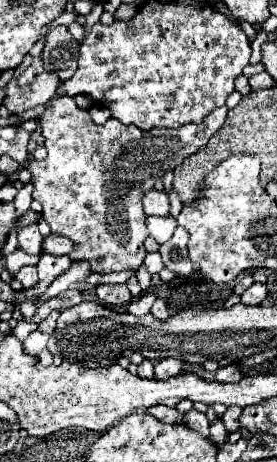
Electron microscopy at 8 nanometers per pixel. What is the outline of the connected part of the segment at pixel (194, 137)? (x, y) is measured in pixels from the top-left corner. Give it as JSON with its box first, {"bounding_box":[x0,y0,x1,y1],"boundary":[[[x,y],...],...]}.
{"bounding_box":[25,94,227,272],"boundary":[[[55,94],[41,114],[41,128],[47,148],[45,160],[31,158],[25,162],[27,170],[33,174],[33,200],[41,202],[43,220],[51,226],[53,234],[73,240],[79,248],[71,252],[71,260],[87,260],[93,272],[119,272],[125,268],[139,268],[145,258],[143,240],[147,238],[143,194],[153,190],[155,182],[163,178],[165,172],[173,170],[187,156],[203,150],[209,138],[223,126],[227,106],[213,110],[209,118],[199,124],[187,124],[179,130],[139,130],[137,126],[125,126],[115,118],[109,118],[103,126],[95,124],[87,110],[77,108],[71,96]]]}

